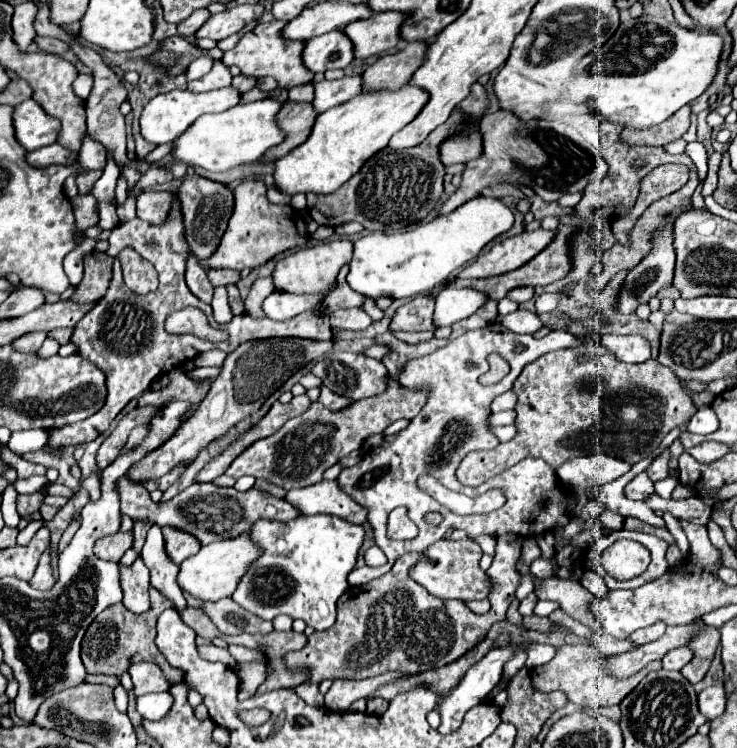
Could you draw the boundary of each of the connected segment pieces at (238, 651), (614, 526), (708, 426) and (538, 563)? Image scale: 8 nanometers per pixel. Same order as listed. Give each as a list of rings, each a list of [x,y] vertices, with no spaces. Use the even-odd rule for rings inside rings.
[[[228,646],[228,652],[232,654],[232,658],[238,662],[238,664],[242,664],[242,662],[252,662],[252,660],[260,660],[260,662],[264,662],[264,664],[268,664],[268,660],[260,654],[260,652],[256,652],[256,650],[250,650],[250,648],[244,648],[244,646]]]
[[[606,510],[606,512],[602,512],[602,514],[598,516],[598,520],[602,522],[604,528],[610,528],[610,530],[620,530],[620,528],[622,528],[624,516],[620,516],[618,512],[610,512],[610,510]],[[602,514],[608,514],[608,518],[604,518]],[[610,514],[612,514],[612,518],[610,518]]]
[[[700,408],[694,418],[688,422],[686,426],[688,430],[692,430],[694,434],[712,434],[714,430],[718,430],[718,418],[714,414],[712,408]]]
[[[536,558],[536,560],[532,562],[532,566],[530,566],[530,572],[532,572],[536,578],[552,578],[552,576],[554,576],[552,570],[556,570],[556,568],[554,568],[554,564],[552,564],[550,560],[546,560],[546,558]]]

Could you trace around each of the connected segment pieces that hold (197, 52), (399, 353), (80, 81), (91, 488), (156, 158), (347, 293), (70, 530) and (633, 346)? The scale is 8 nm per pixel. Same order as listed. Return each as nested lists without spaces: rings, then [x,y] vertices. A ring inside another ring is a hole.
[[[172,36],[172,38],[166,38],[162,42],[162,50],[158,54],[152,56],[154,62],[162,64],[168,68],[170,74],[178,74],[182,72],[194,58],[202,56],[202,54],[208,54],[210,58],[214,60],[220,60],[222,58],[222,50],[220,48],[214,48],[214,50],[200,50],[200,48],[194,48],[190,46],[182,36]]]
[[[390,332],[386,334],[378,334],[374,338],[376,344],[384,344],[390,348],[390,352],[382,358],[382,364],[386,366],[386,370],[398,378],[402,366],[412,360],[412,358],[418,358],[418,356],[424,356],[424,354],[430,354],[434,352],[438,346],[444,346],[448,340],[440,340],[440,338],[432,338],[432,340],[426,340],[426,342],[420,342],[420,344],[406,344],[406,342],[400,342],[396,340]]]
[[[78,74],[78,78],[74,80],[74,92],[78,94],[78,98],[86,100],[90,90],[92,90],[92,76],[90,74]]]
[[[93,474],[89,475],[88,477],[84,478],[80,482],[80,486],[83,490],[87,491],[90,495],[91,501],[96,501],[101,496],[100,492],[100,481],[99,478]]]
[[[169,142],[157,146],[144,160],[141,160],[142,163],[157,163],[165,158],[167,155],[170,155],[173,150],[173,143]]]
[[[348,264],[340,268],[340,274],[337,276],[338,288],[332,291],[323,300],[319,311],[327,316],[330,316],[334,311],[344,308],[361,307],[364,301],[364,296],[352,290],[347,282],[346,275],[348,274]]]
[[[76,516],[76,520],[74,520],[74,522],[72,522],[72,524],[70,524],[70,526],[66,528],[66,532],[64,532],[64,534],[62,534],[62,538],[60,538],[60,546],[58,546],[58,554],[60,554],[60,552],[62,552],[64,548],[66,548],[66,546],[68,546],[68,542],[72,540],[72,536],[74,536],[74,532],[76,532],[78,528],[80,528],[80,518]]]
[[[604,334],[600,338],[590,338],[590,342],[600,340],[620,362],[626,364],[640,364],[650,360],[650,346],[640,336],[618,336],[618,334]]]

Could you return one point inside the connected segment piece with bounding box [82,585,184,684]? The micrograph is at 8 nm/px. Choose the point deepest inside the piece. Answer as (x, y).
(117, 638)

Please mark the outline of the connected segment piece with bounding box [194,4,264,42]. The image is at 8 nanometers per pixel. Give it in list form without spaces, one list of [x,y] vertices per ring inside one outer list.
[[[244,4],[244,6],[228,8],[220,14],[212,14],[194,36],[196,38],[212,38],[216,42],[224,40],[226,36],[240,32],[248,22],[258,20],[262,10],[264,8],[260,4]]]

